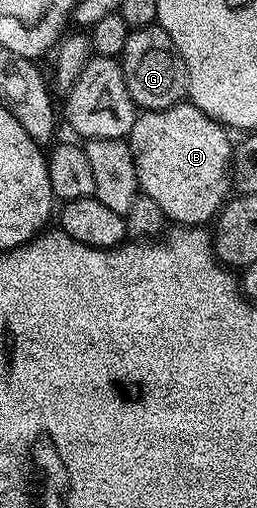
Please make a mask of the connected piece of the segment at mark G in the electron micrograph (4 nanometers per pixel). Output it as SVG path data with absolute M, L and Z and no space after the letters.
M158 23L128 31L121 63L125 86L129 86L129 94L140 109L156 112L171 108L187 96L185 62L175 49L173 38L169 38L167 31L159 27Z

